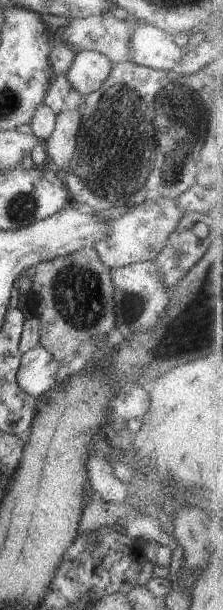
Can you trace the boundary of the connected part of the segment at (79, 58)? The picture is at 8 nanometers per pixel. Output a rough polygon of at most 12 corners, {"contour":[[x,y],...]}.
{"contour":[[93,50],[74,53],[69,86],[84,97],[109,76],[113,64]]}

